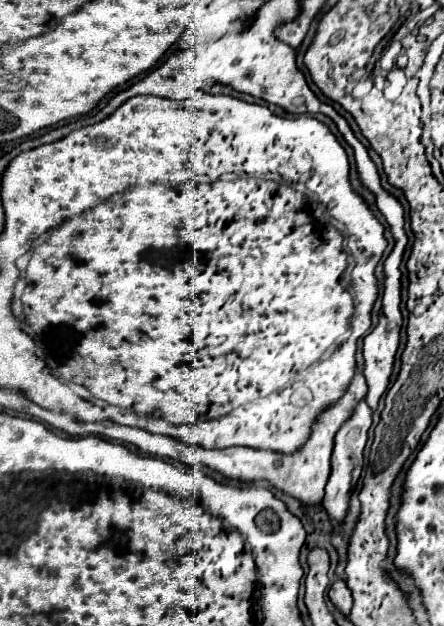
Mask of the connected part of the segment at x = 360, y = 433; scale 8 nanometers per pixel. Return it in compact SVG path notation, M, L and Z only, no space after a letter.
M362 400L360 408L356 408L356 416L352 416L352 420L348 420L348 424L344 424L344 428L340 428L340 432L336 434L336 444L334 444L334 452L332 452L332 472L326 484L326 496L322 506L328 512L330 522L344 522L346 512L348 512L348 504L350 504L350 492L352 488L358 484L360 474L362 474L362 466L364 466L364 446L368 440L368 428L372 424L372 412L368 408L368 404Z

